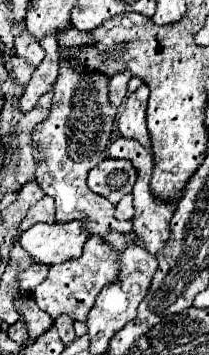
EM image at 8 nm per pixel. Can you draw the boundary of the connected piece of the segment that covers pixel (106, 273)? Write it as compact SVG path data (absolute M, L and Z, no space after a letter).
M89 236L81 258L69 260L61 266L51 266L47 280L33 290L33 298L37 300L37 306L43 312L47 312L51 318L57 318L59 314L69 314L73 320L85 322L101 286L115 282L119 272L119 262L121 262L121 254L115 248L111 248L99 236Z

